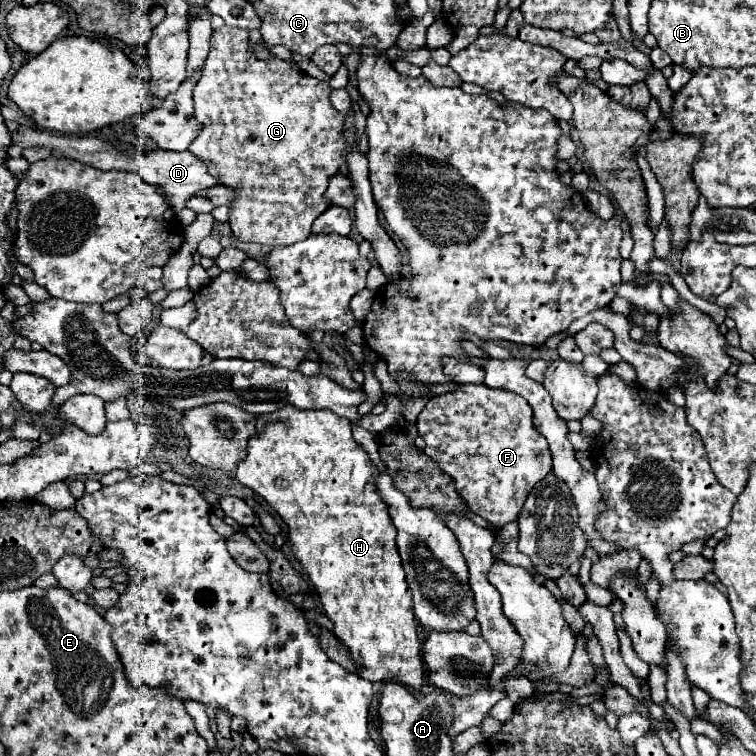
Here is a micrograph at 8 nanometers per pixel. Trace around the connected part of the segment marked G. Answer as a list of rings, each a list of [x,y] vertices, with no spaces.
[[[223,25],[221,29],[215,29],[211,35],[211,49],[209,49],[209,57],[203,65],[203,75],[195,85],[193,97],[195,97],[195,117],[201,119],[203,129],[197,135],[197,139],[191,143],[189,151],[193,155],[197,155],[201,161],[207,163],[207,169],[211,175],[215,175],[219,179],[221,185],[231,187],[235,191],[235,199],[229,211],[229,225],[233,229],[233,235],[239,241],[253,241],[253,243],[263,243],[269,247],[275,245],[293,245],[297,241],[303,241],[305,237],[311,235],[311,225],[313,221],[331,207],[329,199],[325,199],[325,191],[329,185],[329,179],[333,175],[339,173],[341,165],[345,165],[345,139],[341,139],[341,131],[345,131],[345,115],[341,115],[329,101],[331,95],[331,87],[325,81],[319,81],[307,73],[303,73],[301,69],[297,69],[297,65],[293,61],[281,61],[279,57],[267,57],[267,59],[257,59],[257,55],[253,53],[253,47],[249,45],[249,29],[239,29],[239,27],[227,27]]]

